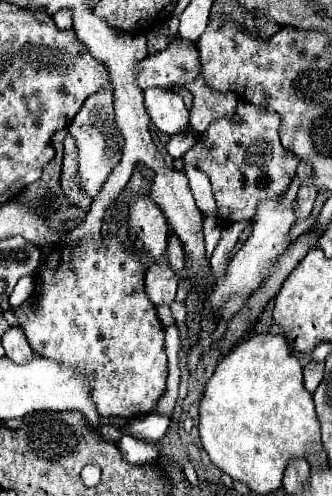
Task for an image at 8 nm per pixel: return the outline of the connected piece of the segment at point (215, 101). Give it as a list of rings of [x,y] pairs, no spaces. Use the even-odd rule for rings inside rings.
[[[199,67],[199,75],[195,77],[193,83],[187,85],[187,89],[193,93],[193,107],[191,107],[191,113],[189,113],[189,115],[191,115],[191,127],[193,127],[199,135],[209,127],[211,121],[233,115],[233,111],[235,111],[235,107],[237,107],[237,95],[235,95],[235,93],[219,93],[219,91],[215,91],[215,89],[211,89],[211,87],[207,85],[207,81],[203,79],[203,75],[201,75],[201,67]]]

